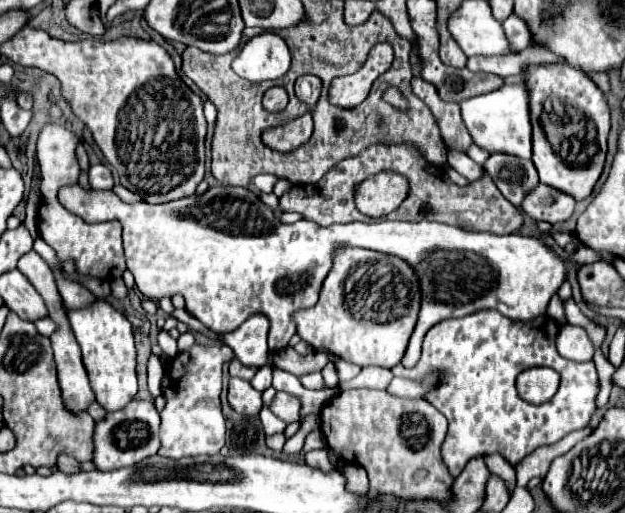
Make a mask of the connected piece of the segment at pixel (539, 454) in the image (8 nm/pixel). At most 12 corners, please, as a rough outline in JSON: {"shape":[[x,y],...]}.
{"shape":[[593,427],[573,431],[561,441],[535,449],[515,467],[517,485],[549,471],[555,457],[567,453]]}

